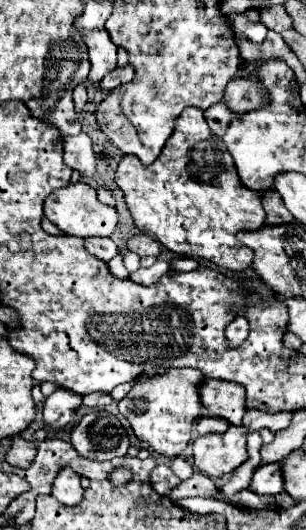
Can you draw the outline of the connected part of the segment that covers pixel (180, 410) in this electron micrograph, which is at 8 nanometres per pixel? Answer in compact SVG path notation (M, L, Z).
M171 368L165 374L157 376L141 376L127 394L119 402L119 412L129 420L135 436L149 444L149 448L167 458L181 456L185 446L191 440L191 428L195 418L201 414L199 400L199 384L203 374L195 368Z

